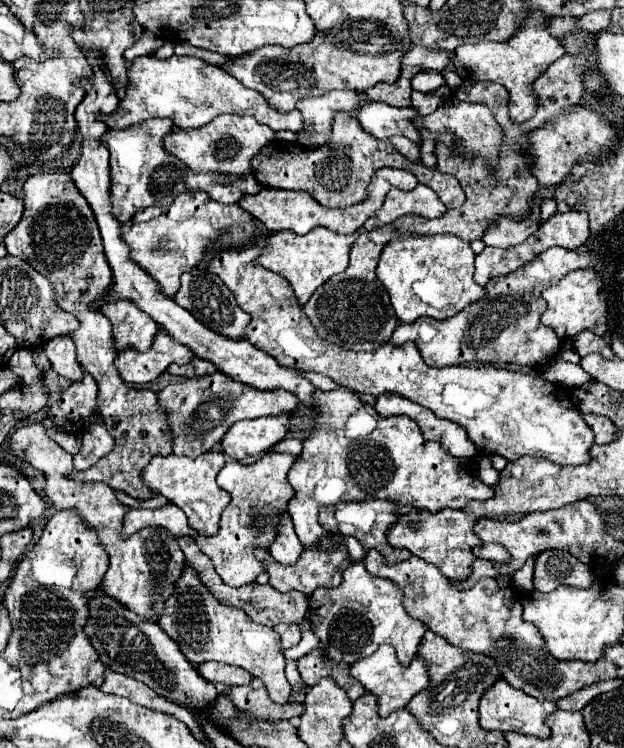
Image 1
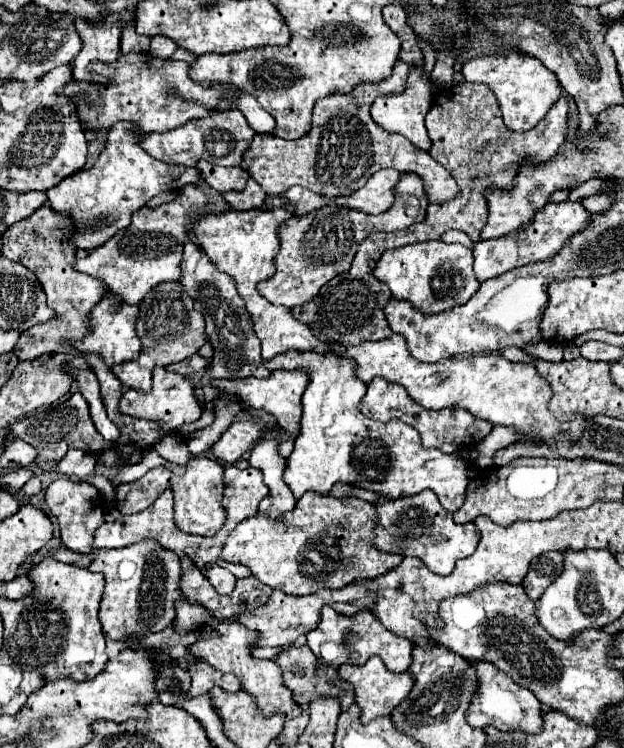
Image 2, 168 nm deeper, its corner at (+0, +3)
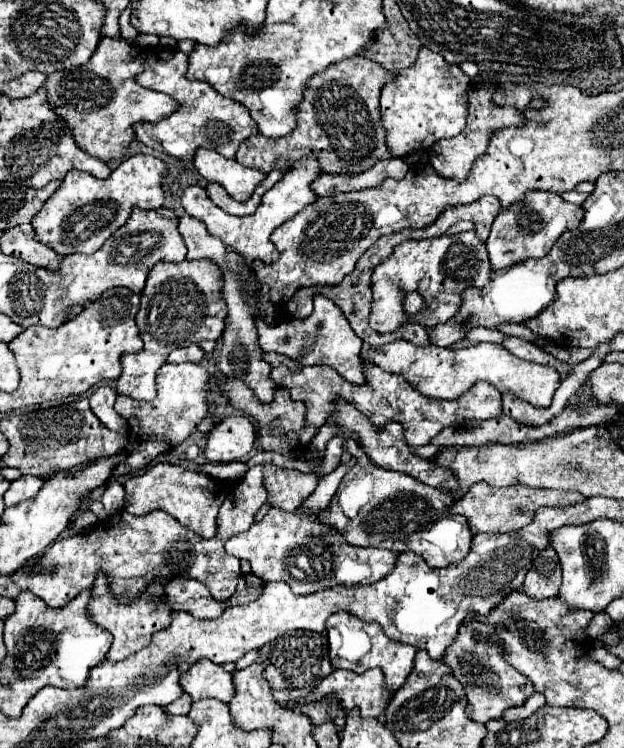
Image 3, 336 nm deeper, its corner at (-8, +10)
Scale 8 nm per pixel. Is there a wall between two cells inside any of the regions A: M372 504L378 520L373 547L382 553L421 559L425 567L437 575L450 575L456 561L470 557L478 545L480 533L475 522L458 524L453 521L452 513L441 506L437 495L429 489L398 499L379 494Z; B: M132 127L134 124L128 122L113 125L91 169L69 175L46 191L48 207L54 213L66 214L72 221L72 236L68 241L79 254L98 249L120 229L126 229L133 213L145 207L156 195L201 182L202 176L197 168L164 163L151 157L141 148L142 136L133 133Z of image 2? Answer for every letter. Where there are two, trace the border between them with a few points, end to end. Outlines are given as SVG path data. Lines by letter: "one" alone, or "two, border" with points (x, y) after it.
A: one
B: one

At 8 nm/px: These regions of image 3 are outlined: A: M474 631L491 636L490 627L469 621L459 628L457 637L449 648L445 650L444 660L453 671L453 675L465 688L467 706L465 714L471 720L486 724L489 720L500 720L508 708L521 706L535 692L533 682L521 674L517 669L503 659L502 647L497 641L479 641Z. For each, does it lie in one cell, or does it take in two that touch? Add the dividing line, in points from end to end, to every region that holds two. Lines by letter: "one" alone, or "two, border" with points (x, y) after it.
A: one

